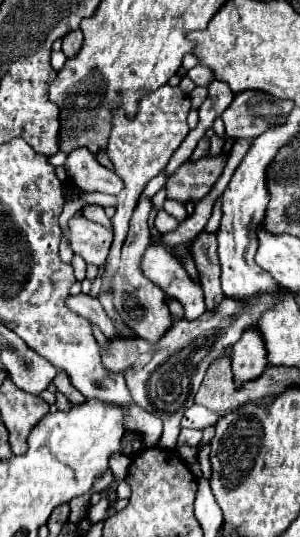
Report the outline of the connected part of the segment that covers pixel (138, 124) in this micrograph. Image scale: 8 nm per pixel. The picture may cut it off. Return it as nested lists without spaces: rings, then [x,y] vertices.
[[[163,85],[157,91],[151,91],[149,95],[143,95],[141,103],[139,103],[139,113],[135,119],[125,119],[121,109],[115,109],[115,117],[113,117],[113,131],[109,137],[109,145],[107,145],[107,155],[113,163],[113,171],[123,179],[125,187],[121,191],[121,195],[117,195],[117,211],[111,217],[111,225],[113,225],[113,245],[111,245],[111,253],[105,261],[105,273],[103,273],[103,285],[99,291],[99,301],[105,309],[105,313],[113,319],[115,323],[115,331],[117,337],[121,339],[133,339],[135,333],[131,327],[127,327],[121,319],[121,315],[117,313],[115,305],[113,305],[113,297],[111,297],[111,279],[119,269],[119,257],[121,257],[121,247],[125,243],[127,237],[127,229],[129,229],[129,219],[131,213],[137,205],[139,195],[143,193],[145,185],[167,165],[167,161],[171,159],[171,155],[175,153],[175,149],[181,145],[181,141],[187,137],[189,127],[187,127],[187,113],[191,109],[191,101],[189,95],[185,95],[179,87],[171,87],[171,85]]]

